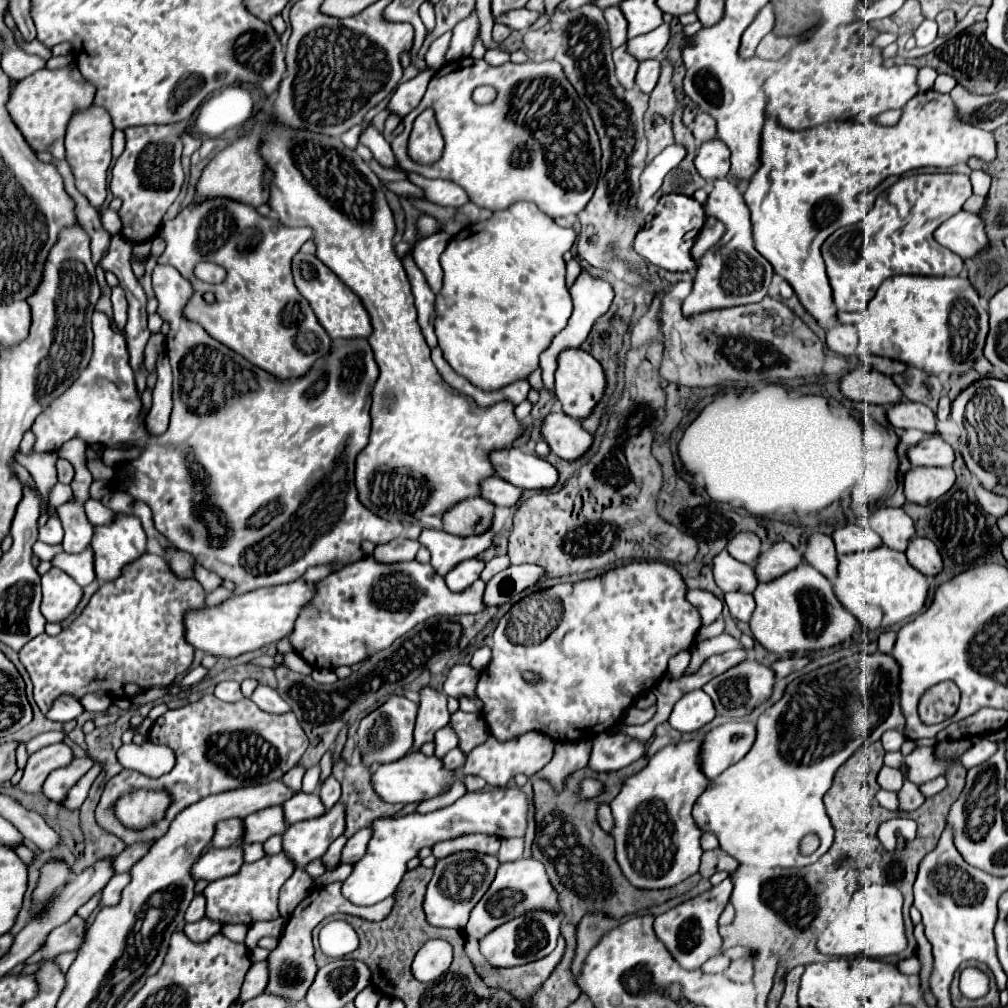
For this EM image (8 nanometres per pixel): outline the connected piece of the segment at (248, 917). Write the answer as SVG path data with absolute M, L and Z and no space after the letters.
M281 852L277 856L265 856L253 864L243 864L241 870L233 876L221 878L211 882L205 888L205 900L207 900L207 912L205 916L209 920L217 920L223 926L225 924L255 924L259 920L275 920L279 918L279 890L287 882L287 878L293 874L295 866L293 862Z

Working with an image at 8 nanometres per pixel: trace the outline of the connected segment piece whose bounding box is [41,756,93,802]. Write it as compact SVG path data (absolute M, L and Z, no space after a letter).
M85 756L85 758L73 760L73 762L71 762L69 766L65 766L65 768L53 770L53 772L47 776L47 780L45 780L43 788L41 788L43 794L45 794L49 800L53 800L53 802L63 800L65 794L67 794L67 790L69 790L91 766L93 766L93 760L91 760L89 756Z

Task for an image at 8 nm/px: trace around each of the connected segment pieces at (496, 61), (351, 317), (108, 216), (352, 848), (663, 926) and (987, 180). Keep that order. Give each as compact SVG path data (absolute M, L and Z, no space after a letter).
M487 50L485 52L485 60L493 66L499 66L499 64L507 64L509 62L509 52L503 52L503 50Z
M297 252L293 258L293 278L297 290L311 304L317 320L327 330L327 334L335 338L369 338L371 336L371 320L363 306L363 302L355 296L351 288L347 288L315 254Z
M103 210L103 212L101 212L101 222L103 222L103 226L105 226L105 230L107 230L109 234L119 234L119 230L121 230L121 220L119 220L117 212Z
M363 828L361 832L353 834L353 838L347 840L343 852L341 852L341 862L349 862L349 864L355 864L357 860L361 860L361 856L365 856L365 848L371 840L371 834L373 830L371 828Z
M731 878L723 880L719 886L713 886L709 892L675 906L673 910L655 918L655 934L671 952L671 956L685 970L699 970L709 958L715 958L723 952L723 938L719 934L719 916L729 902L733 892Z
M973 170L971 172L971 184L973 184L973 194L987 196L989 184L991 184L991 176L987 172L983 172L983 170Z

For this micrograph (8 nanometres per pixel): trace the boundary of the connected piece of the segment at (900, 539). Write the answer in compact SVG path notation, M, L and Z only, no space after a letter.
M881 508L877 512L863 512L863 522L871 526L893 550L905 552L909 540L915 538L915 524L901 508Z

